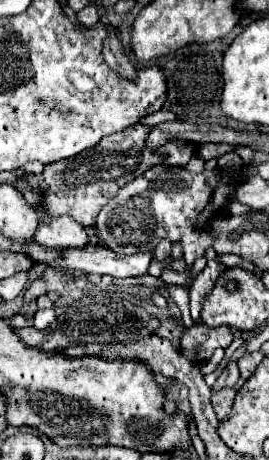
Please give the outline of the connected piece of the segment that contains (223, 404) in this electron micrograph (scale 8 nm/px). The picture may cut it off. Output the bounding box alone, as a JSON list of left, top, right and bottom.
[211,389,235,419]

